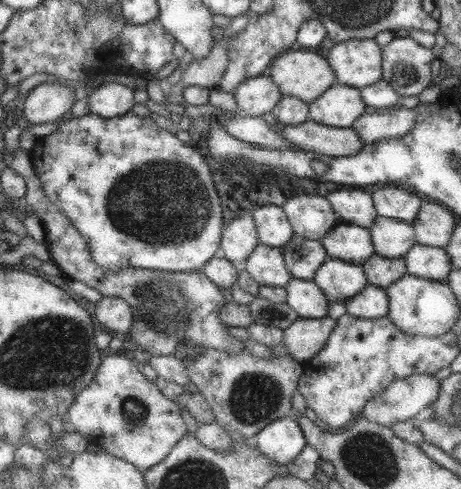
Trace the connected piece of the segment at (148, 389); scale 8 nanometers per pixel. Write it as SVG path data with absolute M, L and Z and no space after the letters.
M112 353L100 360L94 381L75 396L67 409L66 418L75 428L75 432L85 436L91 443L102 446L112 456L132 463L141 471L159 463L187 433L178 405L174 400L163 396L154 382L147 380L137 370L135 362L126 353Z

